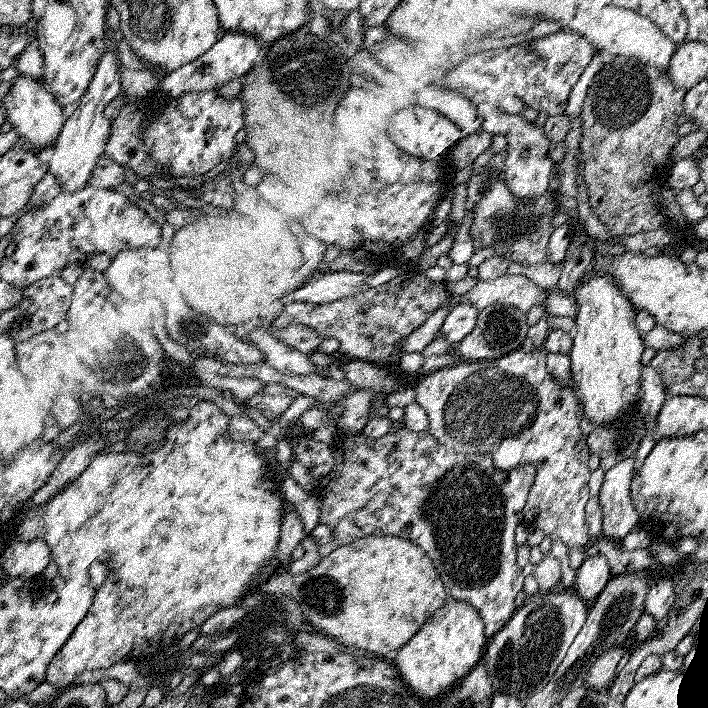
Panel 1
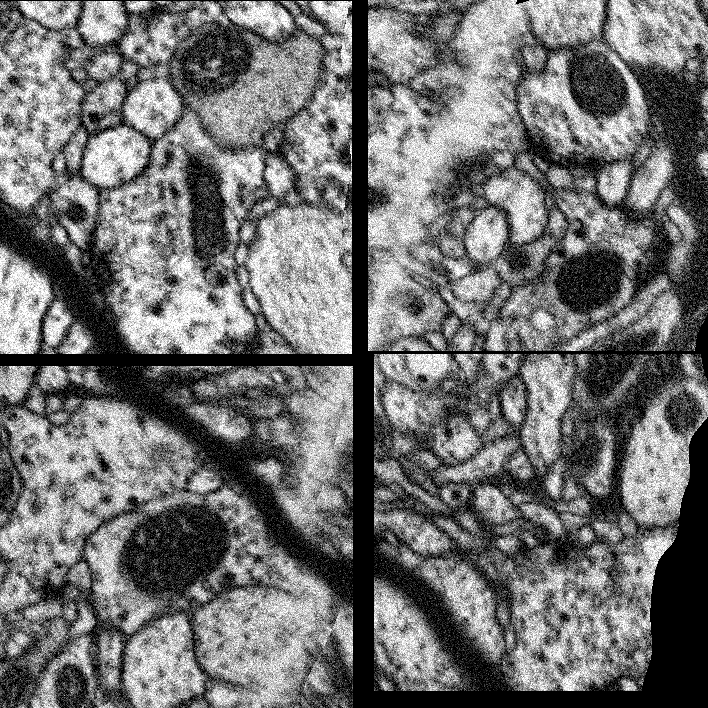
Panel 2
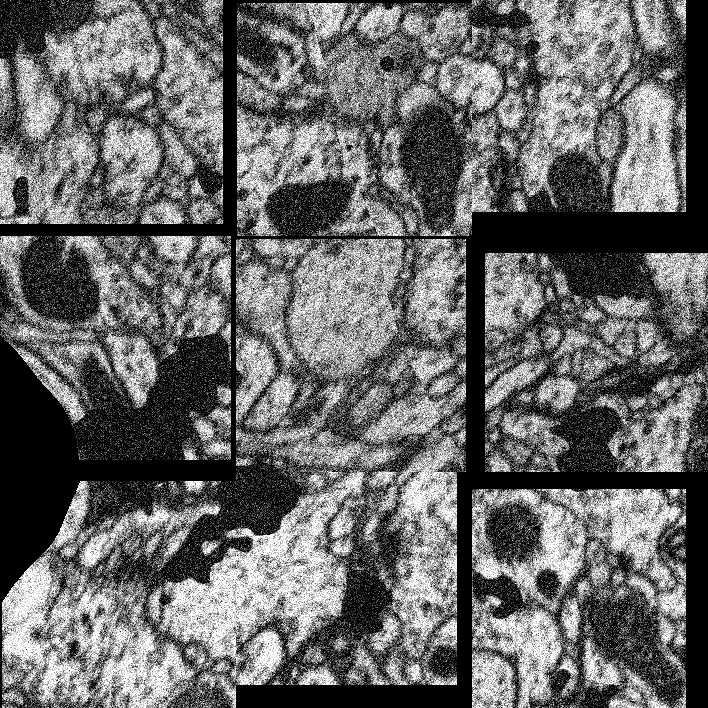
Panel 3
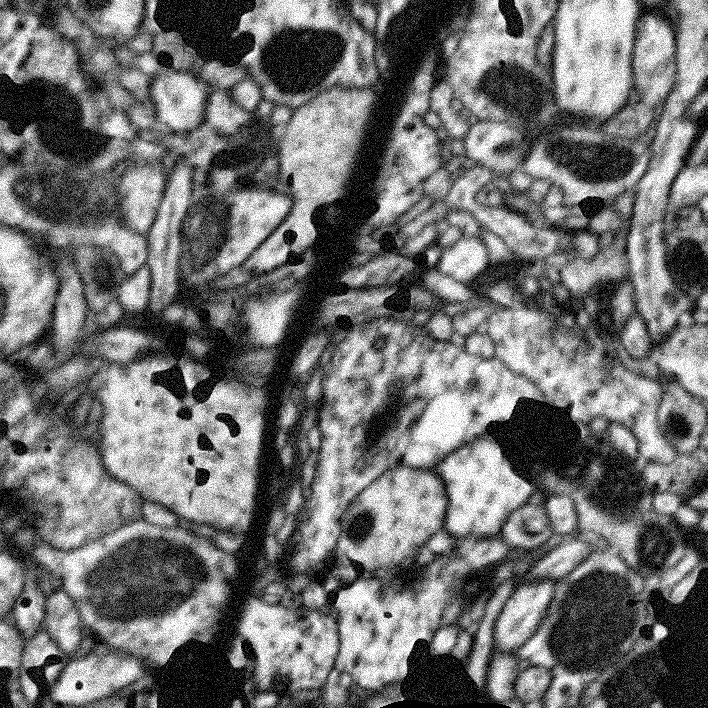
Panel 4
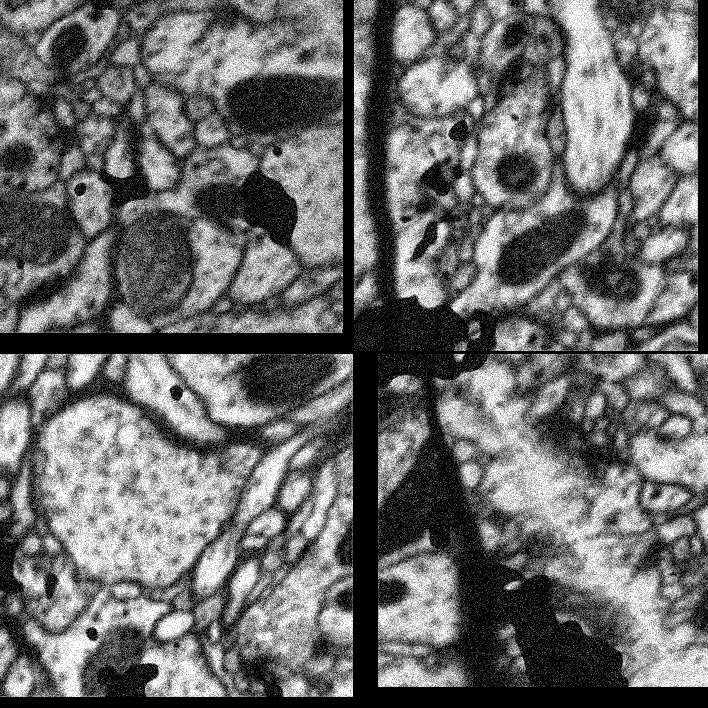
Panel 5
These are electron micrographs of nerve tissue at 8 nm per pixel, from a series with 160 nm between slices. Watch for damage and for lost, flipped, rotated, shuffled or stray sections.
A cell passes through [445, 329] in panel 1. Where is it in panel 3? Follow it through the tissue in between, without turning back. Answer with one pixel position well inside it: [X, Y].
[555, 394]

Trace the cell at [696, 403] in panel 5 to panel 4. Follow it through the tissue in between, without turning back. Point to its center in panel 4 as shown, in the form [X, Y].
[608, 265]

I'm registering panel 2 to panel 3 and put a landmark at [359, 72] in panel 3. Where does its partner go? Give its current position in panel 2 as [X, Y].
[285, 54]

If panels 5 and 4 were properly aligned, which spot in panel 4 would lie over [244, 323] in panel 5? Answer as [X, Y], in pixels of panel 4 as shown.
[274, 278]

